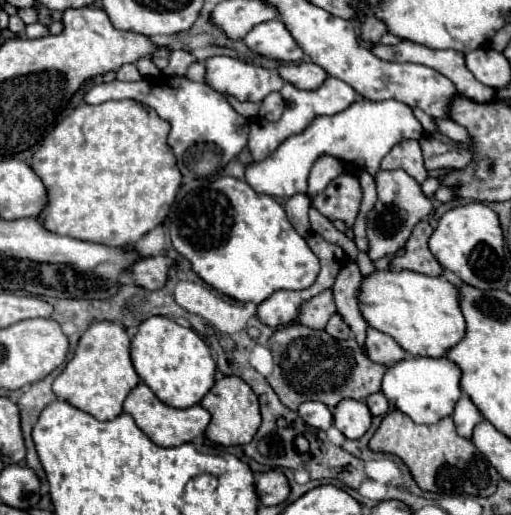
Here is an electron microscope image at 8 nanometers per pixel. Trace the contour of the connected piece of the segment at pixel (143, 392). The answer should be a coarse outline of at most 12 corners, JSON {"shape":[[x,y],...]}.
{"shape":[[140,382],[124,400],[136,426],[158,446],[204,434],[200,406],[166,406]]}

